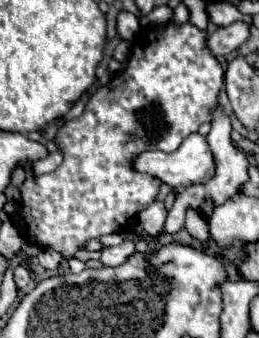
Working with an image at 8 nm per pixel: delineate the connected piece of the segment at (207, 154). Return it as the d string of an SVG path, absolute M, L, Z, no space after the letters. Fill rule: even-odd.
M191 134L189 138L183 140L183 144L167 154L167 152L143 152L133 160L135 170L147 172L157 176L161 182L173 186L173 188L181 188L181 186L191 186L191 184L203 184L207 180L211 180L211 176L215 176L215 160L213 160L213 152L205 140L205 136L201 134Z

